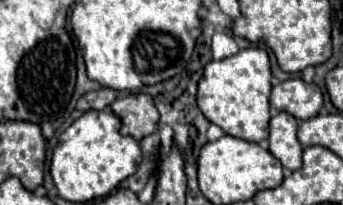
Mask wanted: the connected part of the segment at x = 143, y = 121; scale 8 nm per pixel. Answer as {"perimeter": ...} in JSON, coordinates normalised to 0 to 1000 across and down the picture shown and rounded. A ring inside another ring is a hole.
{"perimeter":[[[382,459],[347,478],[324,507],[324,537],[353,576],[353,654],[388,663],[399,693],[446,644],[458,644],[464,546],[434,459]]]}

